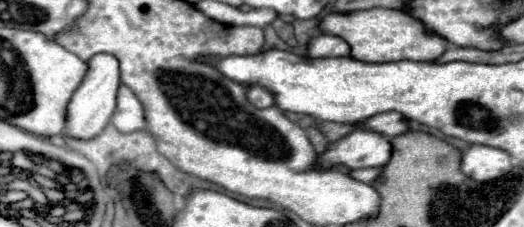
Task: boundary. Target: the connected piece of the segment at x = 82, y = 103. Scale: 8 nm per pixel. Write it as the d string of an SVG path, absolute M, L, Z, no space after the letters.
M96 54L94 58L90 58L84 82L78 86L78 90L74 92L74 96L72 96L70 104L68 104L66 136L88 140L88 138L98 136L104 130L104 126L110 122L110 118L114 114L118 86L122 84L118 74L120 74L118 58L114 58L112 54Z

